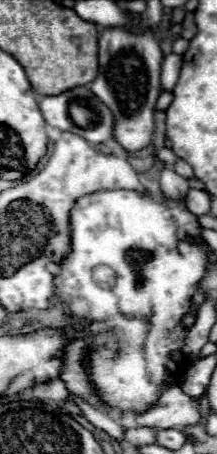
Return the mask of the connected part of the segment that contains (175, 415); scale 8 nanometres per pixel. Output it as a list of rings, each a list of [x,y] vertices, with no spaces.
[[[177,385],[165,389],[157,403],[153,403],[149,409],[135,413],[135,421],[139,427],[157,427],[157,429],[183,429],[187,425],[193,425],[201,419],[197,411],[197,401],[187,397]]]

